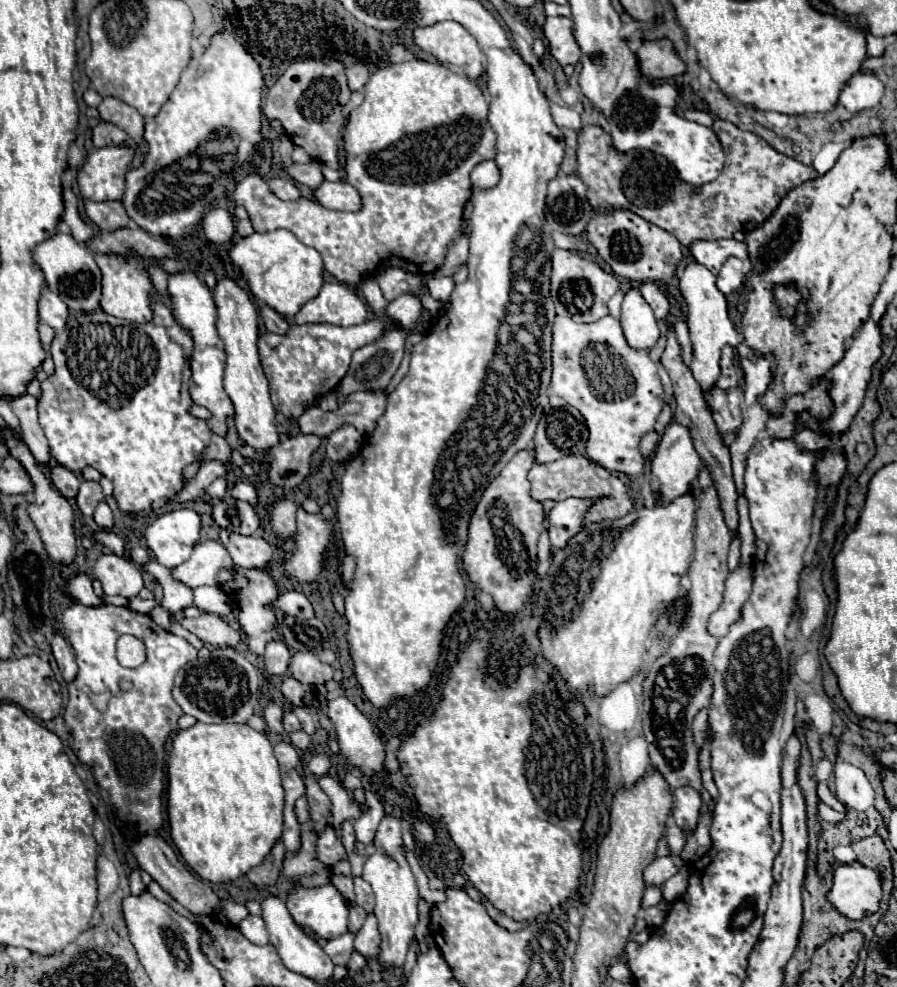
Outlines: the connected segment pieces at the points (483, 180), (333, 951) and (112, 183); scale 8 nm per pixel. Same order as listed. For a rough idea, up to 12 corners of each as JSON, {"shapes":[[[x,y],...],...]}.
{"shapes":[[[488,160],[472,170],[472,188],[492,188],[498,166]],[[346,932],[324,946],[336,966],[348,966],[354,934]],[[106,146],[78,170],[86,200],[122,200],[134,146]]]}

